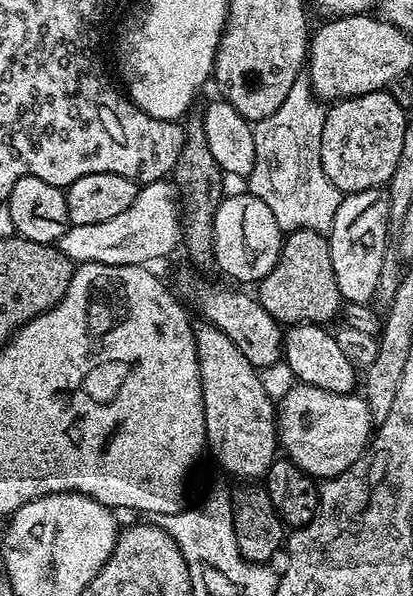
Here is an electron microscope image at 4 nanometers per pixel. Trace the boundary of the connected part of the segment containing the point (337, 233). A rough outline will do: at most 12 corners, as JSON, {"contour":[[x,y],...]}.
{"contour":[[383,188],[343,194],[326,236],[345,302],[377,296],[389,252]]}

